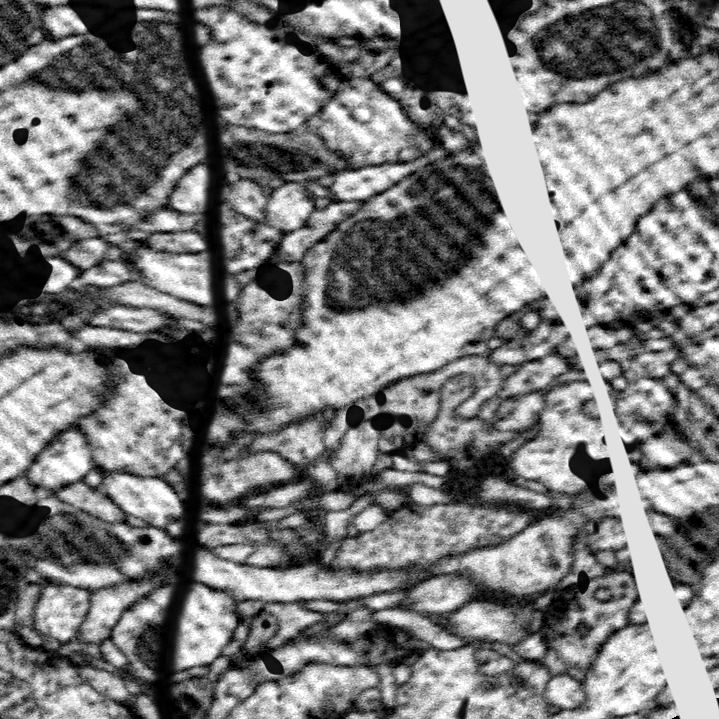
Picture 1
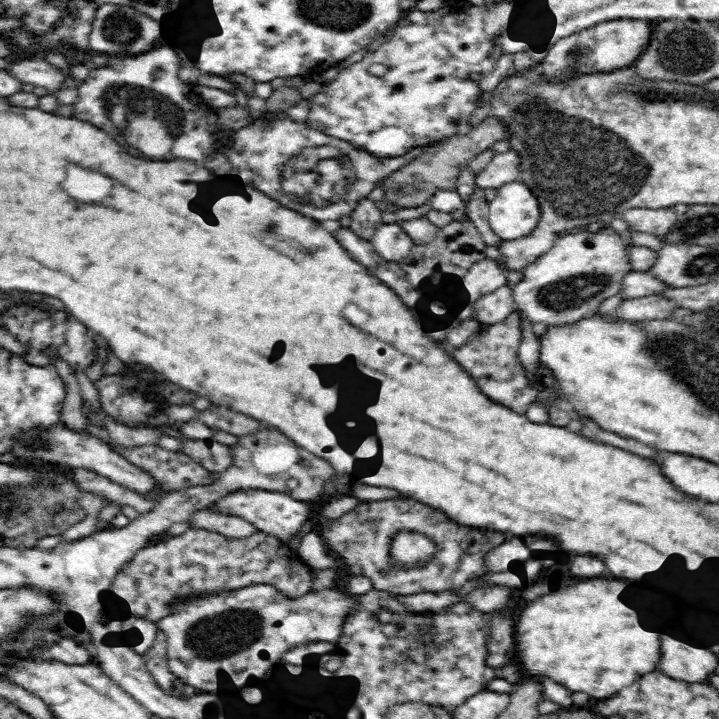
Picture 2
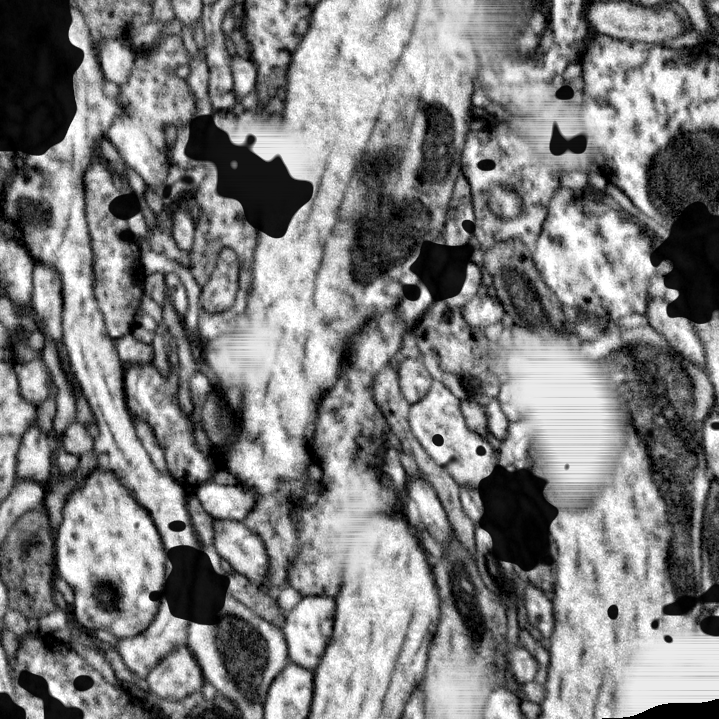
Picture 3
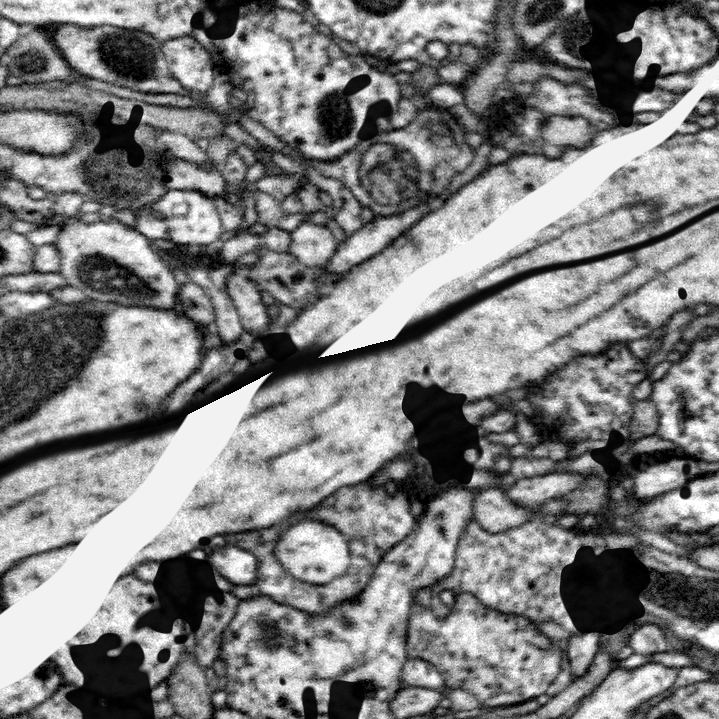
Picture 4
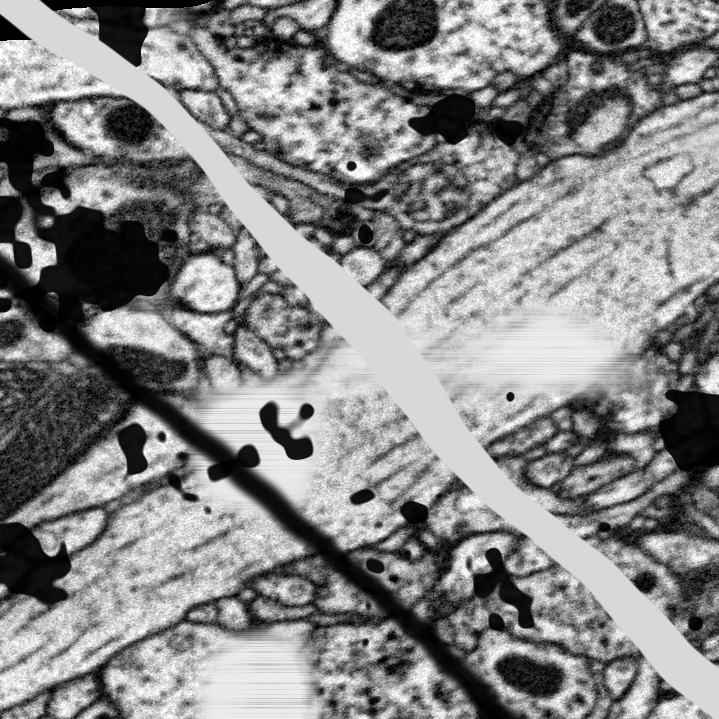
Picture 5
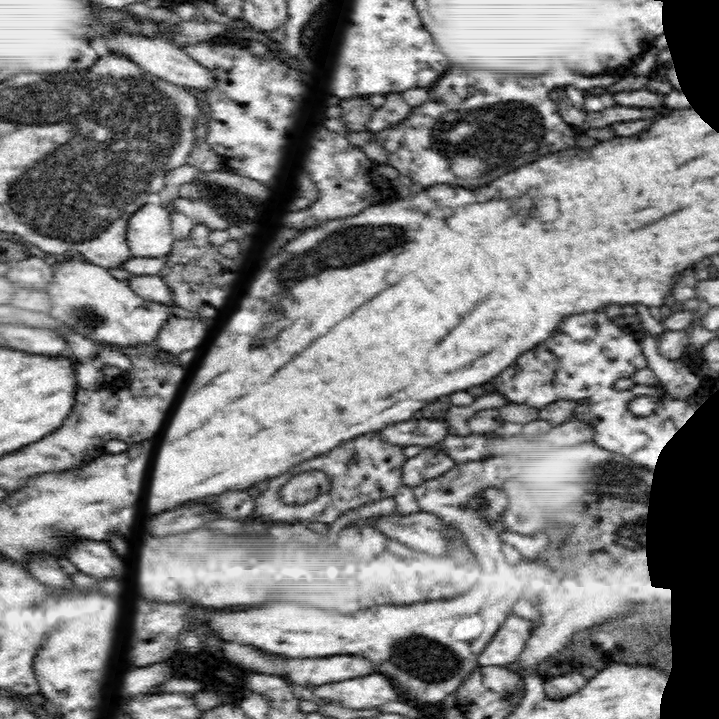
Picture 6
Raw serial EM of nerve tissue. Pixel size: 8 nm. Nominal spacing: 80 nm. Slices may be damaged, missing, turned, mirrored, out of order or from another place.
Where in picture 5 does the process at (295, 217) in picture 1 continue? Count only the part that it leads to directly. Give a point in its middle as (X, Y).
(361, 267)

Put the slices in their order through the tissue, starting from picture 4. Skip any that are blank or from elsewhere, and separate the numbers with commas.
4, 5, 2, 6, 3, 1

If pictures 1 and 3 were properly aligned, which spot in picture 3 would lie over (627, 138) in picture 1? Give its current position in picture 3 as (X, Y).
(416, 0)

